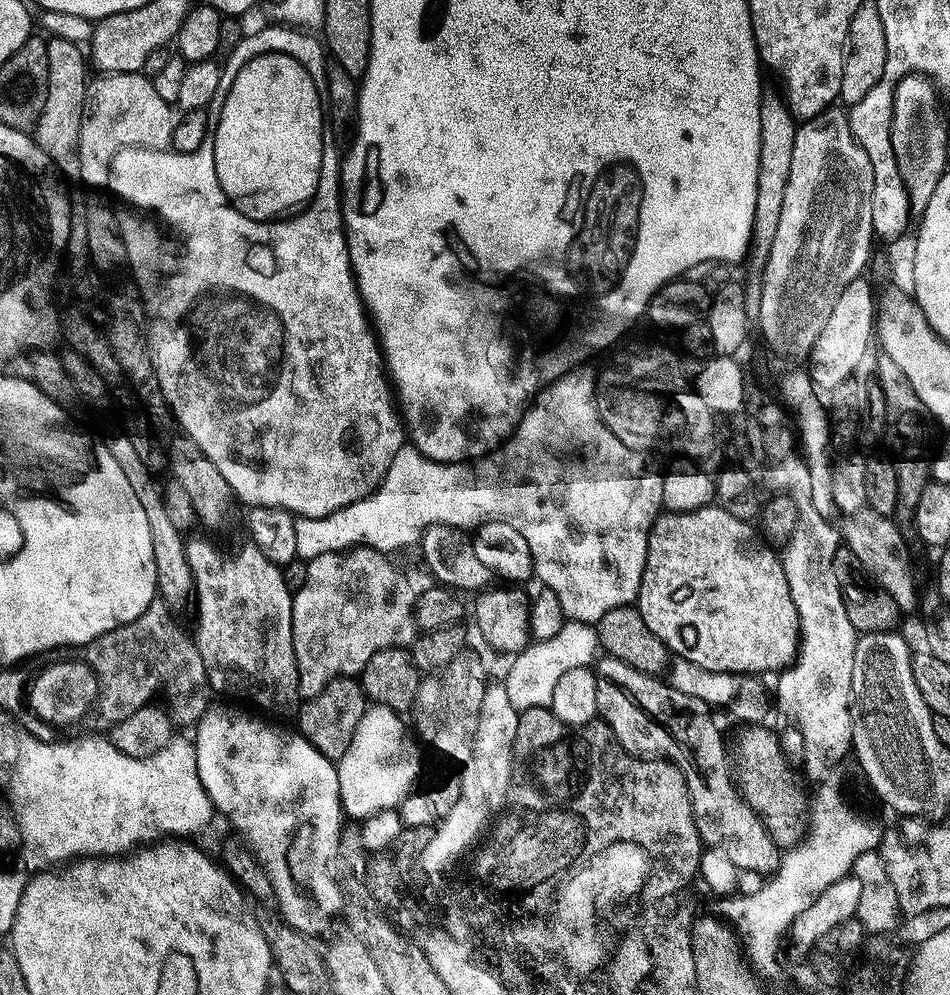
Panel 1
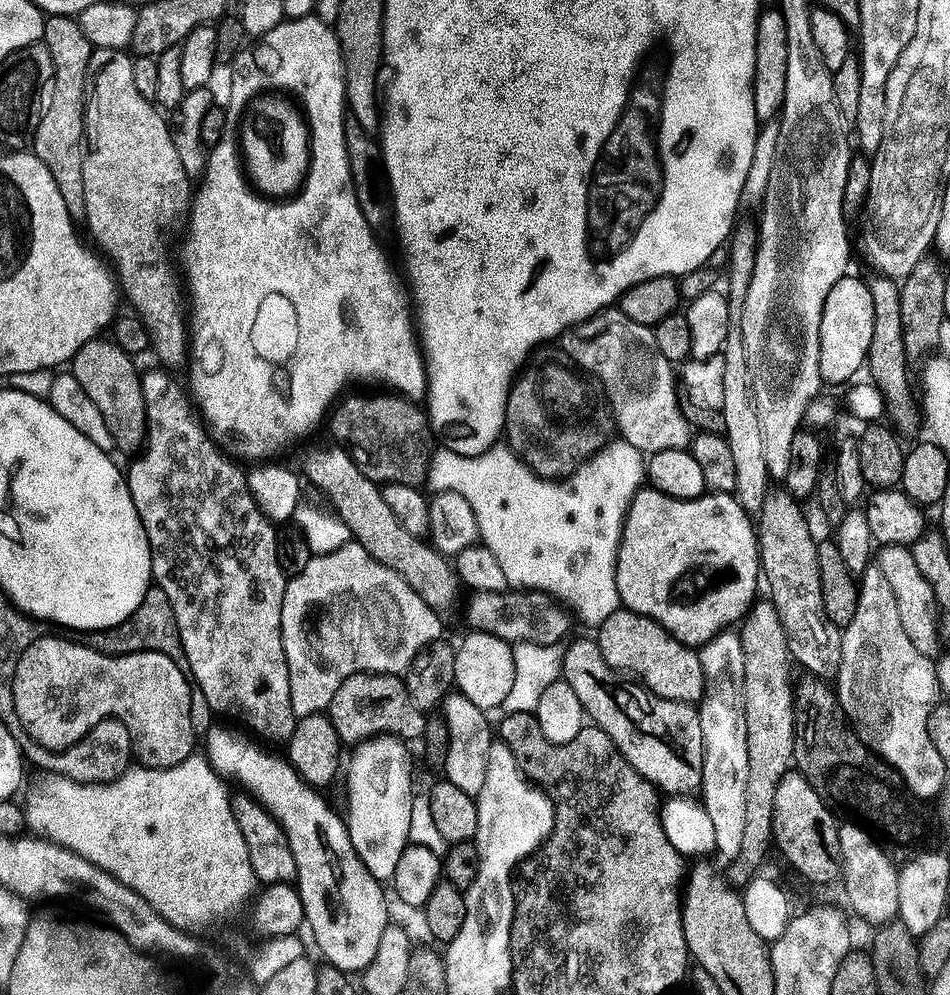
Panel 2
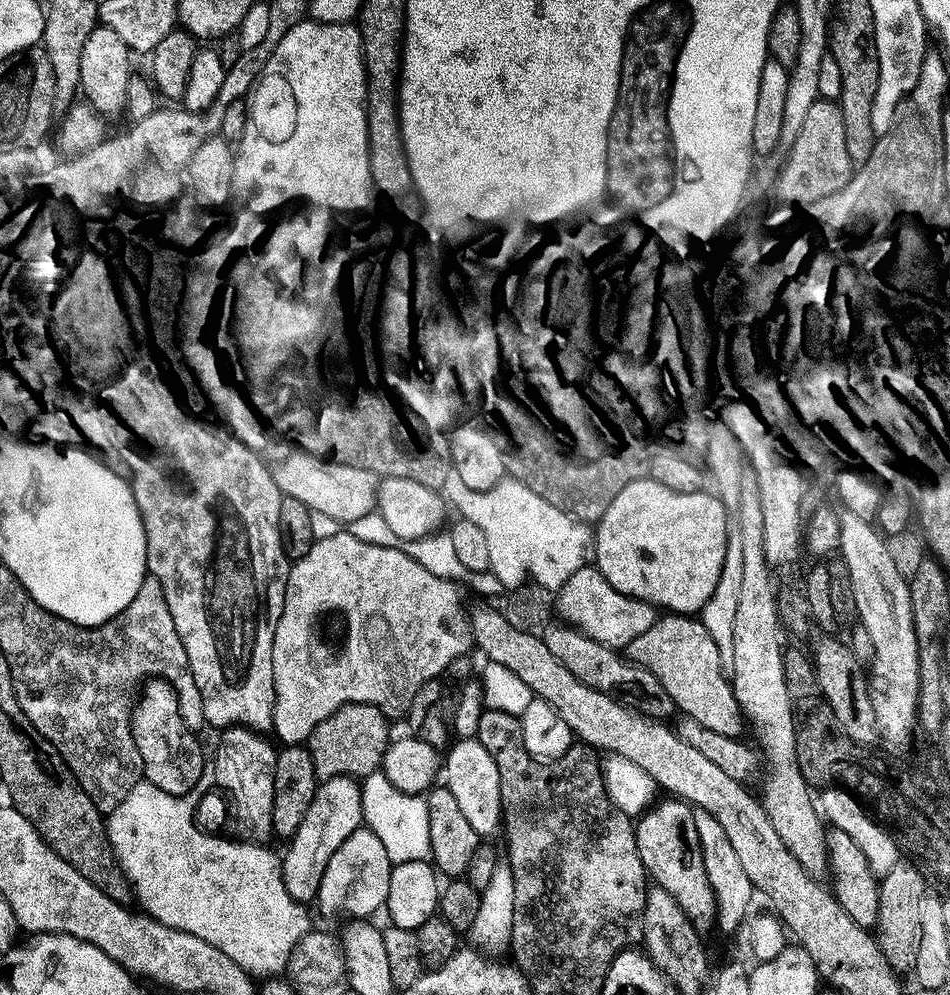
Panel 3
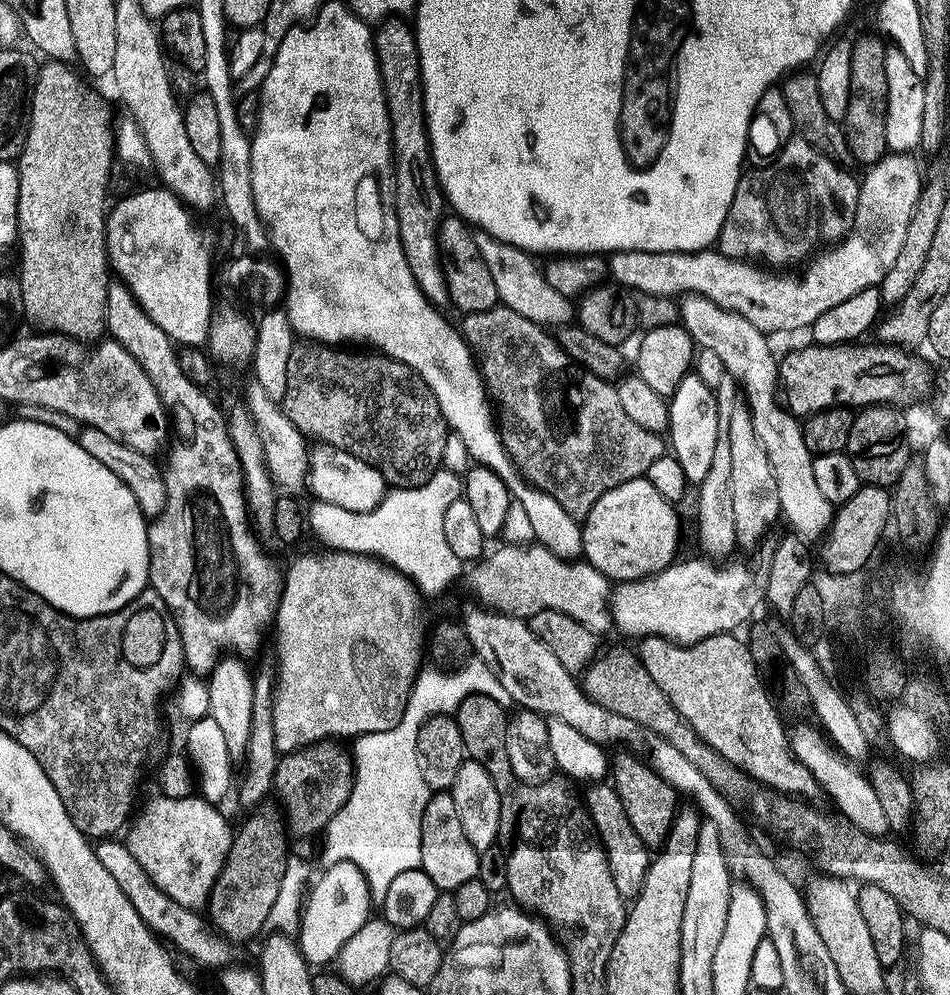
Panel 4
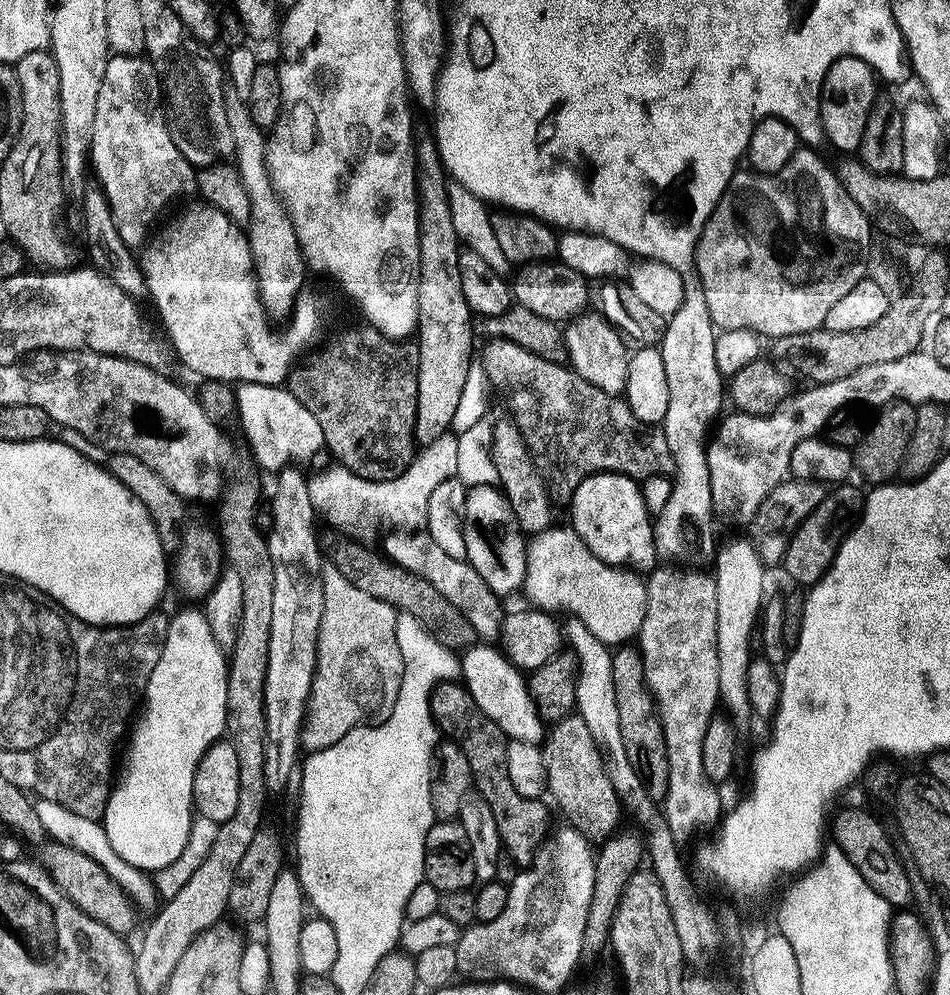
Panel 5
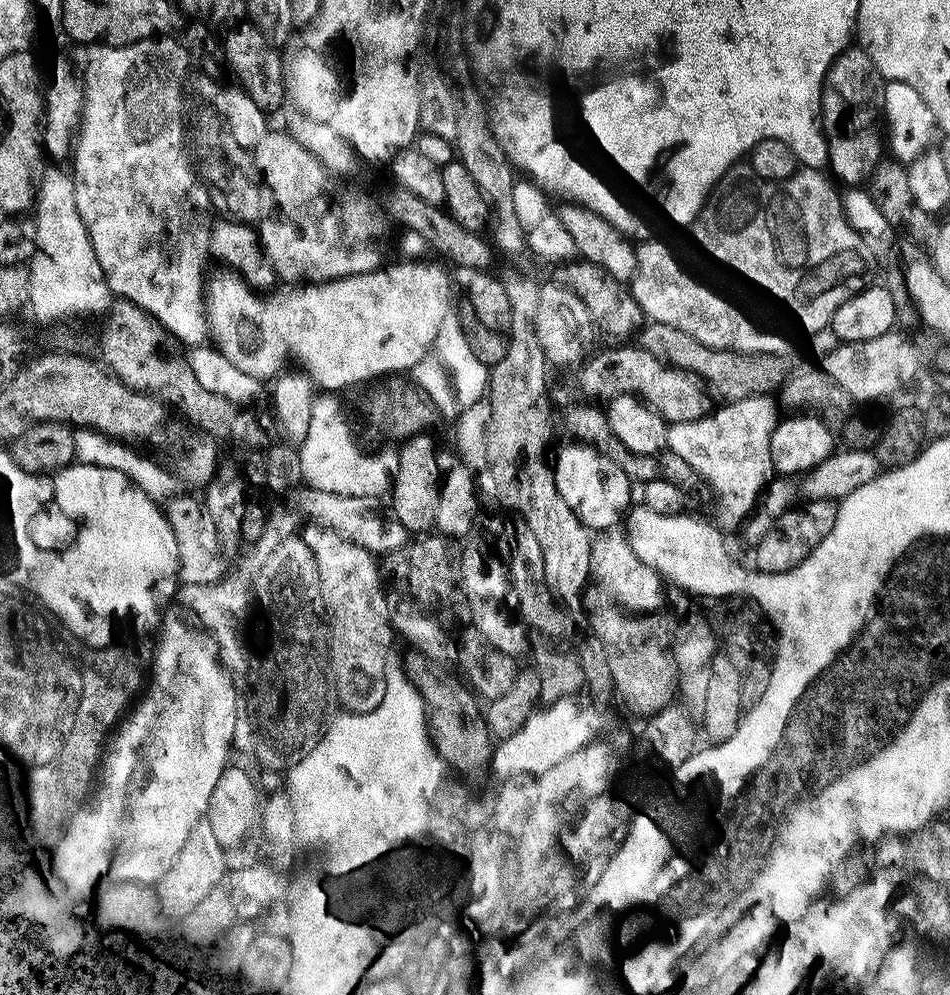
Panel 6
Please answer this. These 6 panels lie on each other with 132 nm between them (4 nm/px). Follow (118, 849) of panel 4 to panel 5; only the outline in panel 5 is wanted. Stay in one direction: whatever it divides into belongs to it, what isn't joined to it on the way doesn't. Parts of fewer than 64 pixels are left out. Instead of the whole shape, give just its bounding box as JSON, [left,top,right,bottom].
[34,799,160,914]

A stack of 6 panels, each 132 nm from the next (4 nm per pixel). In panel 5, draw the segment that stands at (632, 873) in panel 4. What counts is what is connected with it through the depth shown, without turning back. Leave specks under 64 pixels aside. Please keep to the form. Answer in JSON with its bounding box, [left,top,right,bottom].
[542,714,624,842]

